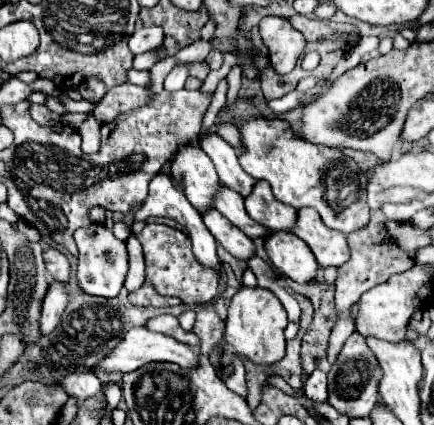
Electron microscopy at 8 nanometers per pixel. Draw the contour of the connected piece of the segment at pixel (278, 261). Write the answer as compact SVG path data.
M273 232L265 238L265 252L271 264L287 278L307 284L315 280L319 264L311 248L293 232Z

